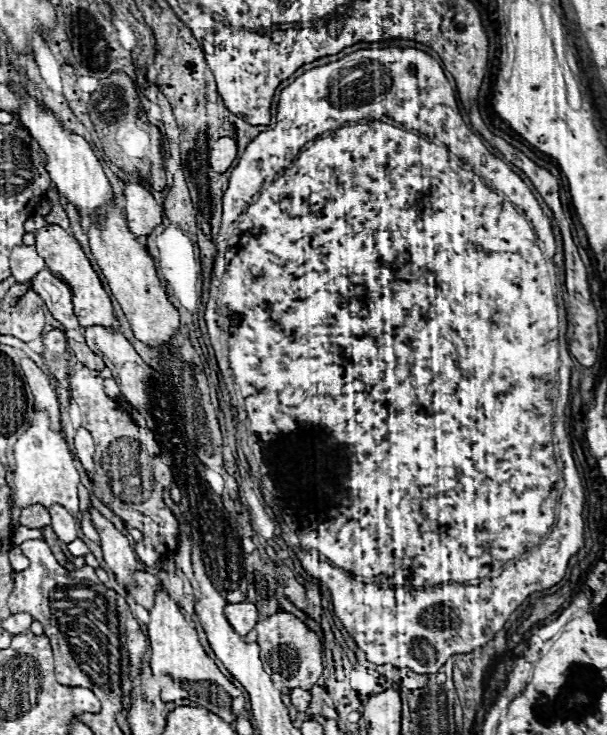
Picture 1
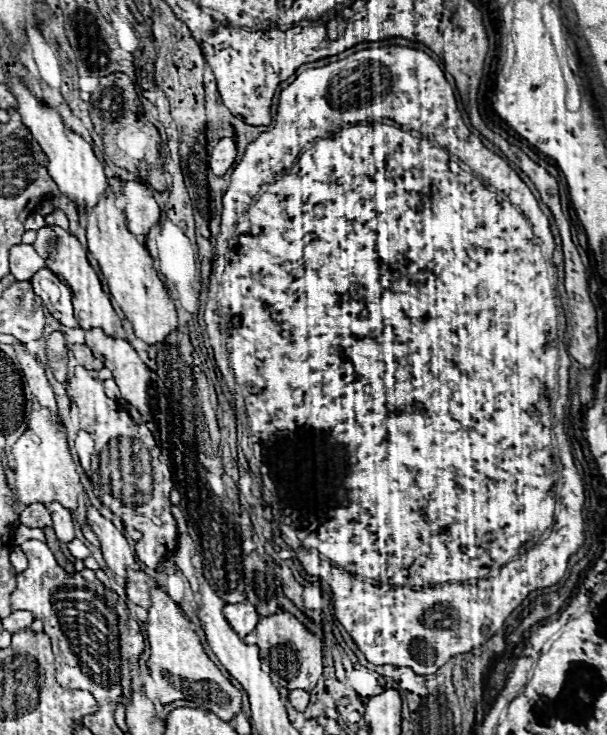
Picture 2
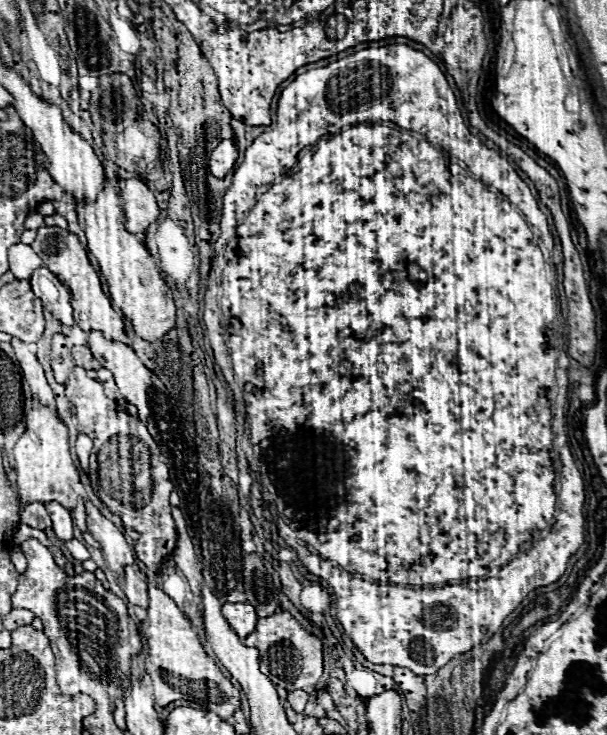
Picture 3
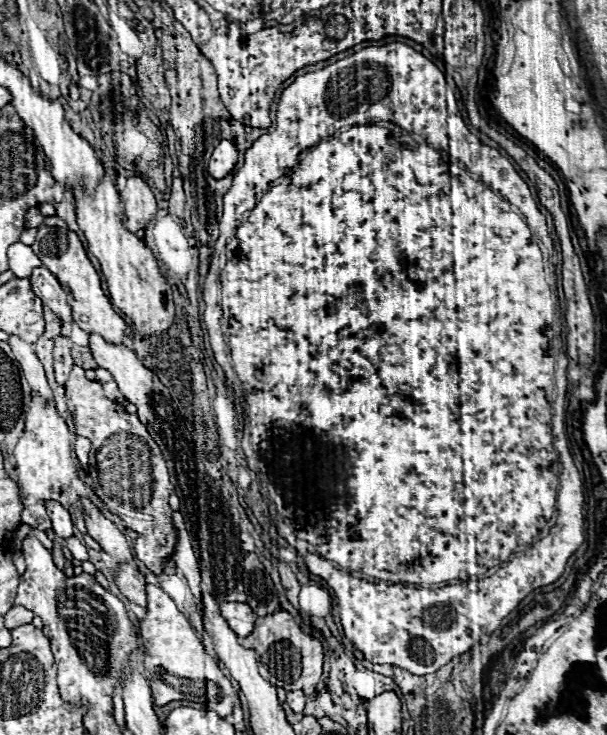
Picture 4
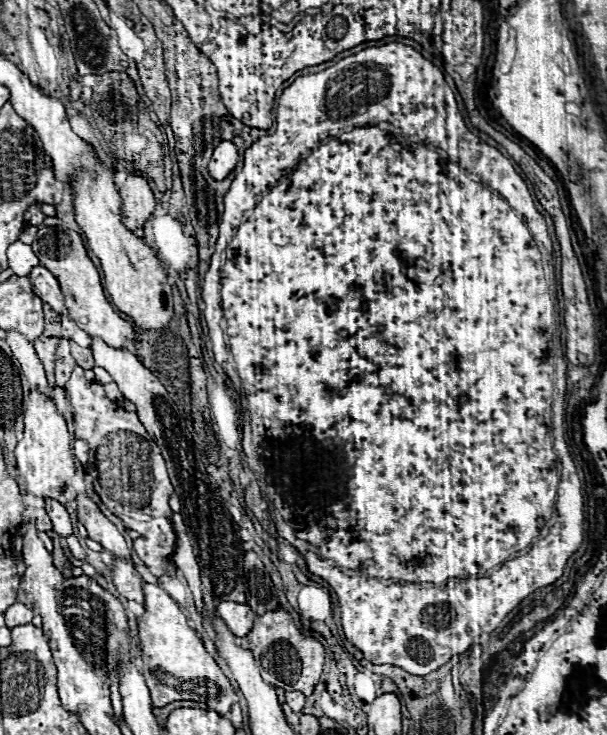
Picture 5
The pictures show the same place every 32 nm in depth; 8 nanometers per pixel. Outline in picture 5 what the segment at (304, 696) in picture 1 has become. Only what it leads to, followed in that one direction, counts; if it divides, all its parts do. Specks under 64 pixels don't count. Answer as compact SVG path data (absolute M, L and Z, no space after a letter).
M294 690L294 692L286 692L286 704L294 710L294 712L302 712L302 706L304 706L304 694L302 692L298 692L298 690Z

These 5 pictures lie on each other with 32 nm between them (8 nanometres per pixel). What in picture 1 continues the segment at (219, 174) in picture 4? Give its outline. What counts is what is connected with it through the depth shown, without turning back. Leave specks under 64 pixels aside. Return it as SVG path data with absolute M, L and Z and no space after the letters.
M220 138L210 152L210 164L214 172L224 174L234 160L236 160L236 142L232 138Z

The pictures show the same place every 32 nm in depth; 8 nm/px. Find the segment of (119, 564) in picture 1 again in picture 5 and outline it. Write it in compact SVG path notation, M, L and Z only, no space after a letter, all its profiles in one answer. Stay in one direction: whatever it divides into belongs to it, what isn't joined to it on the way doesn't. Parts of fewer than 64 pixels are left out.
M80 492L76 496L78 502L78 520L86 526L88 536L104 546L114 558L128 558L130 560L130 550L124 542L124 536L116 530L116 526L98 510L98 506L84 494Z

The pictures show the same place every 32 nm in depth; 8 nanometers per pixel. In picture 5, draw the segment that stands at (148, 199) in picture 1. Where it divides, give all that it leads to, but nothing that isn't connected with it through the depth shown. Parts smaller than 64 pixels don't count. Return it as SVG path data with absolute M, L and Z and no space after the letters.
M130 174L126 182L120 186L122 196L122 222L126 228L142 228L144 222L152 216L156 202L148 182L142 176Z

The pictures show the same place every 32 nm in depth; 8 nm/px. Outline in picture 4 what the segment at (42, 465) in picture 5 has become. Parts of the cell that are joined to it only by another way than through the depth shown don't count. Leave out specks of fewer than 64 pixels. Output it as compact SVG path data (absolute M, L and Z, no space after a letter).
M32 389L29 397L24 398L23 394L23 412L24 436L14 448L20 492L22 496L34 496L40 500L58 500L64 508L68 508L78 500L78 494L72 488L72 480L76 476L76 464L70 454L68 426L58 416L54 404L44 402Z

